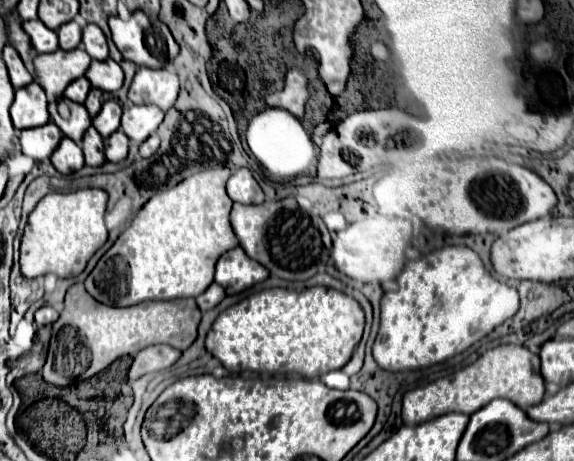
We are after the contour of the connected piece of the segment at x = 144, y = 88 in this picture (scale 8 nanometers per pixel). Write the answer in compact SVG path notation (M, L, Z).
M138 68L128 98L134 104L156 104L164 110L178 100L180 80L174 68Z

